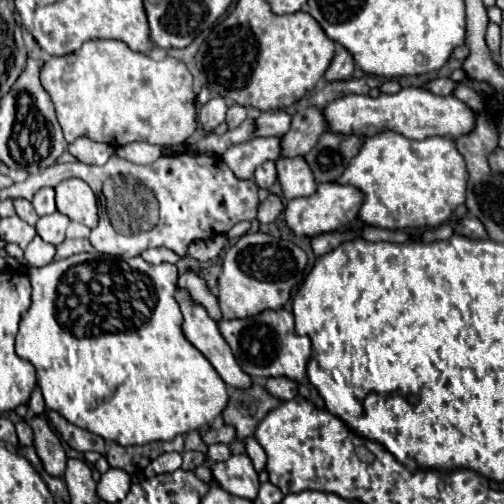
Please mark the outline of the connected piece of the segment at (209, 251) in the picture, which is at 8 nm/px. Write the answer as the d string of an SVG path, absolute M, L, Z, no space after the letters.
M214 236L214 238L208 238L208 240L196 240L196 242L192 242L190 244L190 248L188 248L188 254L192 256L192 258L196 258L198 262L202 262L202 264L206 264L206 262L210 262L212 258L216 258L218 254L220 254L220 250L226 246L226 236Z

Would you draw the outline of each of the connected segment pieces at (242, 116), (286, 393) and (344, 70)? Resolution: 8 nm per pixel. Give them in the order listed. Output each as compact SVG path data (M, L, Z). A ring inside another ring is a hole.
M240 104L230 106L228 112L226 112L226 124L228 124L228 128L238 128L248 118L248 114L250 114L250 110L244 108L244 106L240 106Z
M278 376L278 378L268 378L266 382L266 390L280 398L280 400L292 400L298 396L298 382L290 380L286 376Z
M338 46L336 56L332 58L332 62L330 62L324 78L330 80L330 82L334 82L334 80L346 80L346 78L350 78L352 72L354 72L354 60L352 60L350 52L346 52L346 48Z

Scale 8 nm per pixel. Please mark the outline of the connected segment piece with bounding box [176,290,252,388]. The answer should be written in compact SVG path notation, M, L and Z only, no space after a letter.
M178 290L176 300L178 300L180 310L182 310L182 314L184 314L184 324L182 324L184 336L208 358L208 362L214 366L214 370L218 372L218 376L220 376L230 388L250 388L252 378L242 372L242 368L240 368L238 362L234 360L234 354L232 354L228 342L222 338L222 334L220 334L216 322L206 314L206 310L204 310L202 306L196 306L196 304L190 300L188 292L184 292L184 290Z

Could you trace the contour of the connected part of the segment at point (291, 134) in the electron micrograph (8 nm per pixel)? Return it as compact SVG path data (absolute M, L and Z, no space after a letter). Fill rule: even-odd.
M308 106L292 116L290 130L282 140L282 158L296 158L308 154L314 148L320 134L326 130L326 122L320 108Z

